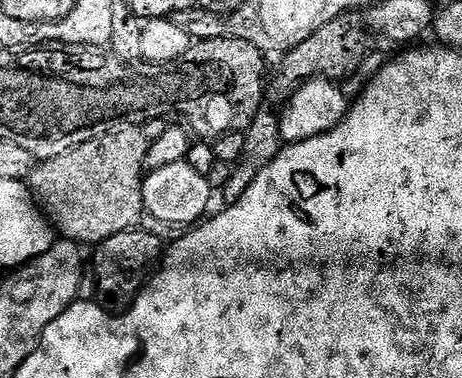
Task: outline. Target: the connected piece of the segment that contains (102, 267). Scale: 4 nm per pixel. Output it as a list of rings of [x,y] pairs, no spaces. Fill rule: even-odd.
[[[136,229],[117,233],[94,248],[95,287],[99,290],[98,302],[112,313],[122,313],[135,302],[149,276],[156,270],[165,251],[165,243],[149,229]]]

